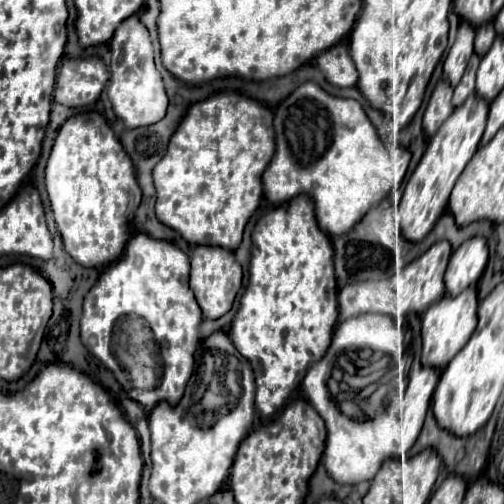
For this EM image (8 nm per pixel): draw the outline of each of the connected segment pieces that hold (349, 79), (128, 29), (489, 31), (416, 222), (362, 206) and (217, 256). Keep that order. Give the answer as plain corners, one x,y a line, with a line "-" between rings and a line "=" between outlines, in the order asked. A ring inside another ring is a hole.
336,44
316,58
318,68
326,80
338,88
352,88
358,82
356,66
348,54
346,44
=
130,16
120,24
114,38
110,40
110,82
108,82
108,98
116,116
124,122
126,128
144,128
156,124
164,118
168,108
168,96
164,92
164,84
154,66
154,50
146,26
138,16
=
482,24
482,28
476,28
474,52
476,52
478,56
484,56
484,54
490,50
494,38
496,38
496,30
494,30
492,24
=
472,94
462,106
458,106
450,114
450,118
442,124
442,128
428,140
428,148
420,164
416,166
414,174
410,176
402,194
402,202
400,202
402,236
406,240
410,242
424,240
428,232
434,228
436,220
446,212
448,196
458,176
462,174
462,170
466,168
474,152
478,150
478,144
486,126
486,118
488,118
488,102
480,98
478,94
=
318,84
298,86
274,112
276,154
264,172
264,196
272,204
308,194
328,236
342,236
392,190
388,152
356,100
326,94
=
196,246
192,250
190,290
194,292
198,304
204,312
204,318
216,320
216,318
224,316
232,308
240,286
242,286
242,268
230,250
224,250
218,246

